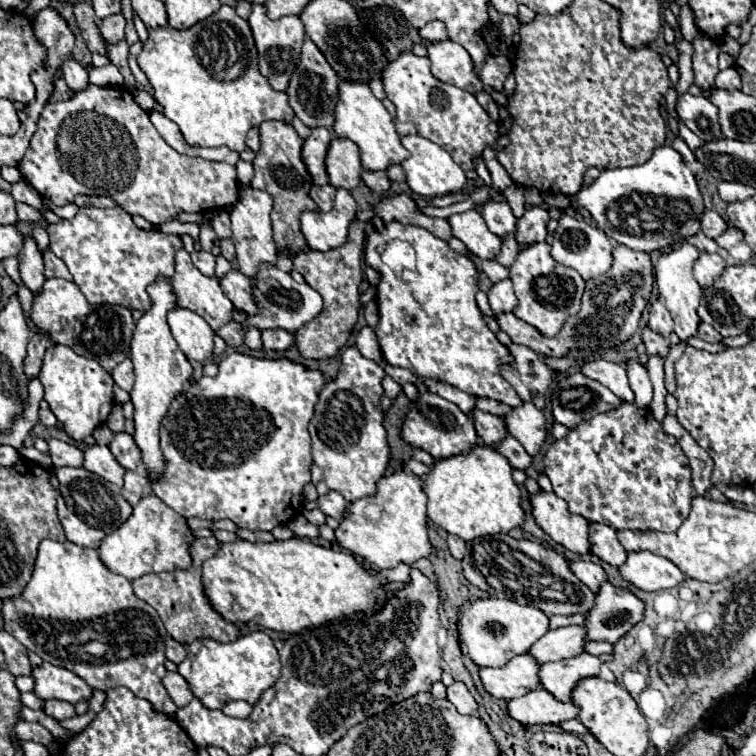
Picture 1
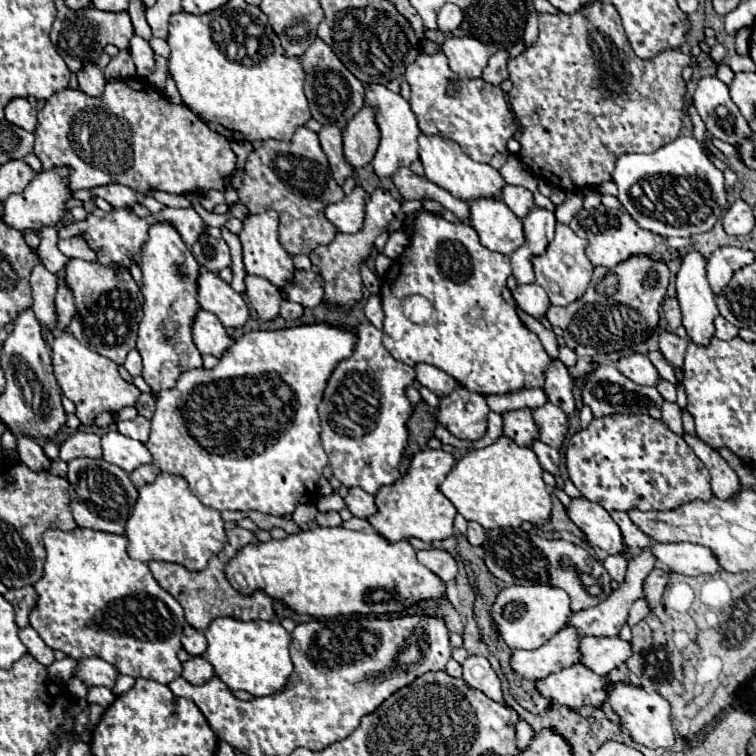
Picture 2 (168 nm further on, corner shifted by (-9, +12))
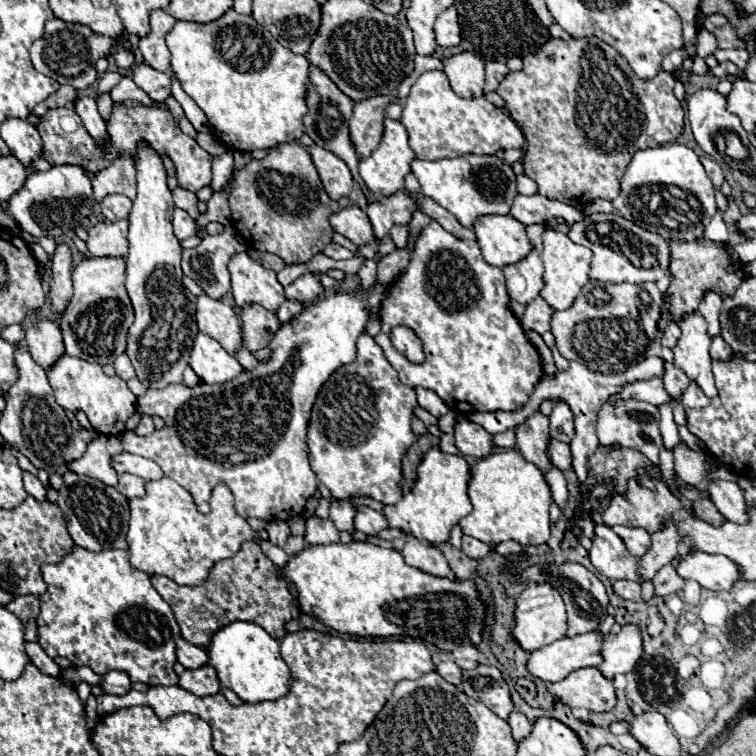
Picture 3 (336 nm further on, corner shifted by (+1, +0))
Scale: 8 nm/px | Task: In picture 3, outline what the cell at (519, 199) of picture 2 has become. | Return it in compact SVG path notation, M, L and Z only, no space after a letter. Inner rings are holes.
M518 194L514 198L510 214L526 226L540 224L546 220L556 220L558 216L562 216L568 224L576 224L584 218L584 214L580 210L576 210L564 202L558 202L558 200L548 200L546 196L540 196L540 194L532 194L532 196Z

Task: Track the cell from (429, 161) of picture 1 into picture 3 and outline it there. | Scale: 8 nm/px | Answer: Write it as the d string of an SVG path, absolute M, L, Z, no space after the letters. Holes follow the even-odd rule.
M466 154L460 158L442 158L442 160L414 160L412 172L420 182L420 192L432 198L436 204L446 208L456 216L456 220L472 228L478 216L484 214L508 214L512 208L512 200L518 194L516 190L516 174L510 164L506 164L500 156L476 156Z

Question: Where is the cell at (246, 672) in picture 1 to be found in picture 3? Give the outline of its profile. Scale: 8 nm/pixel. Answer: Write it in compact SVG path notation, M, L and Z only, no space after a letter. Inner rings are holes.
M232 622L212 636L208 664L216 668L224 688L230 688L244 702L278 700L290 690L290 668L280 656L280 642L254 622Z

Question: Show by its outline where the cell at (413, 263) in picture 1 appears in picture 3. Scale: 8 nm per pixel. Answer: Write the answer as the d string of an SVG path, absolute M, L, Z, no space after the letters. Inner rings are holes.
M438 222L426 226L422 236L416 240L408 268L392 282L390 294L380 308L380 324L382 330L374 340L384 350L400 380L410 388L422 386L436 392L450 410L460 414L486 410L512 412L516 408L522 408L528 402L532 388L540 382L540 376L544 376L538 350L526 338L520 320L510 310L510 296L506 292L502 268L484 262L476 240L460 240L446 232ZM398 324L406 324L408 328L412 328L424 342L424 364L412 364L392 346L390 330Z

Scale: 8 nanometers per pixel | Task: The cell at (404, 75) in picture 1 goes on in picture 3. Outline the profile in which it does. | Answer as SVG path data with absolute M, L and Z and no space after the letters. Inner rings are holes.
M440 70L424 72L414 82L404 104L402 124L406 126L410 146L420 160L458 158L464 154L496 154L498 150L522 148L526 144L520 126L508 112L498 110L484 96L470 100L456 96L446 74Z

